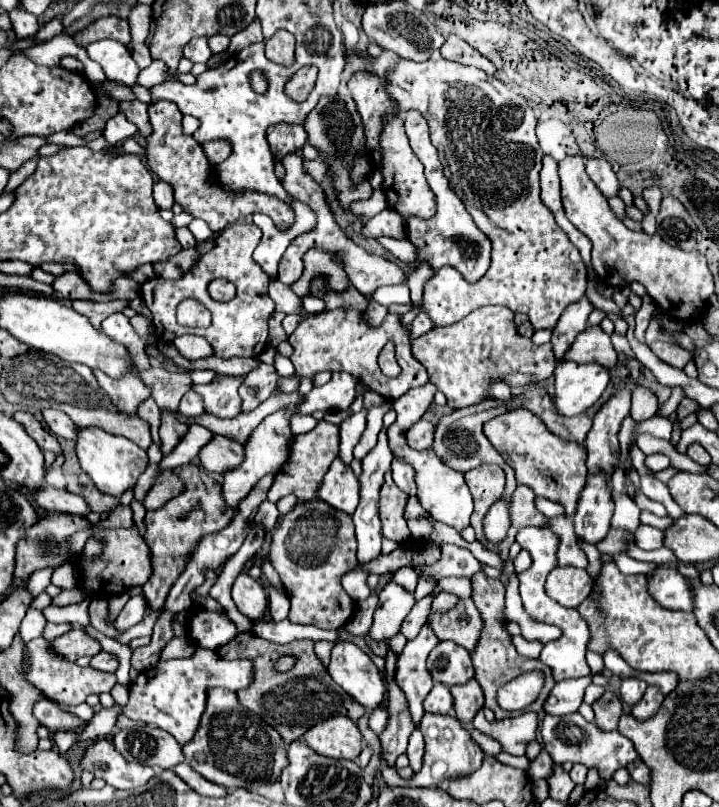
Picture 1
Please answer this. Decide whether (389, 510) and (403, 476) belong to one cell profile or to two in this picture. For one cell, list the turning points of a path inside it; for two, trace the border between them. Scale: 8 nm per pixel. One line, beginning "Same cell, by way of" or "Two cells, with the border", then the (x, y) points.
Two cells, with the border (391, 470), (394, 483), (396, 483), (396, 485), (409, 496)

